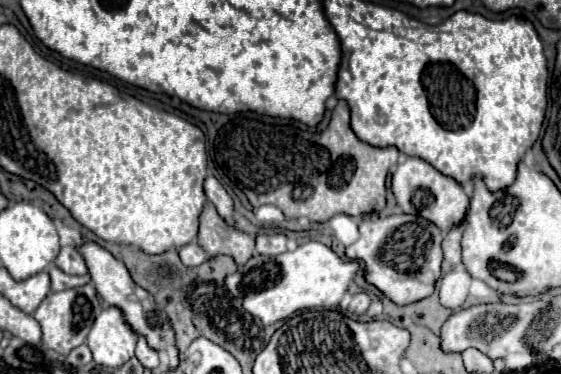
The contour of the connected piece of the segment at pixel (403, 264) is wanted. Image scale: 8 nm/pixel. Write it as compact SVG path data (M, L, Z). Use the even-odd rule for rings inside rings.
M368 214L360 222L360 238L346 248L346 258L364 262L364 278L368 284L376 286L384 296L388 296L398 306L408 306L412 302L424 300L434 292L436 280L442 274L442 232L436 224L420 216L394 214L388 218Z

